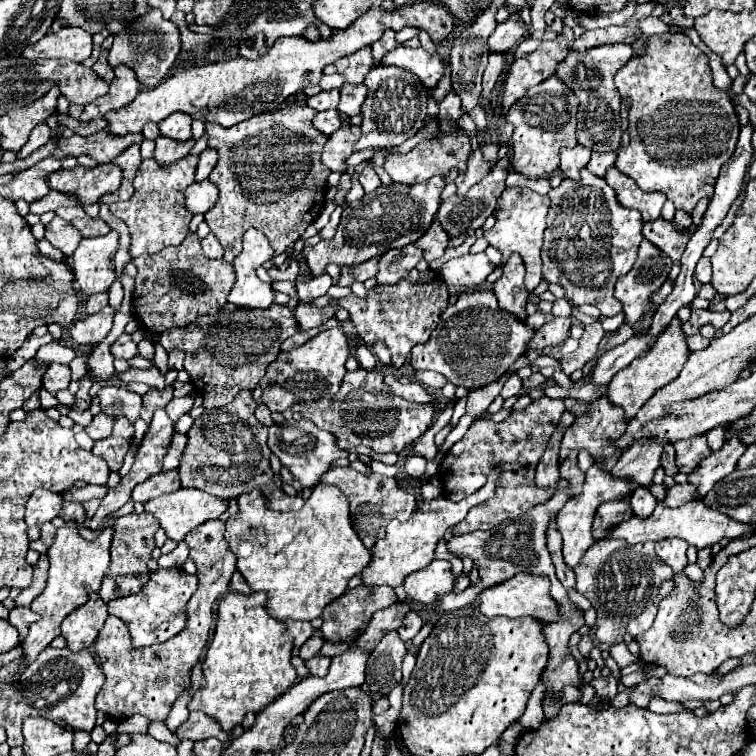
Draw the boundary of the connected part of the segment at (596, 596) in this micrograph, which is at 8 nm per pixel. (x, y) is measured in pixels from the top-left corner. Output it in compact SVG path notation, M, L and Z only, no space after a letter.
M600 540L590 546L580 560L580 566L574 570L576 574L576 590L584 594L598 618L594 628L590 630L590 638L594 646L610 648L614 644L624 642L626 624L642 612L642 606L652 602L658 594L658 588L664 580L674 578L674 570L664 566L654 554L654 544L626 544L624 540Z

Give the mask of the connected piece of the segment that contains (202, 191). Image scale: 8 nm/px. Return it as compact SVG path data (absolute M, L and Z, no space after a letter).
M210 180L194 182L186 188L186 206L192 214L206 214L218 200L216 184Z

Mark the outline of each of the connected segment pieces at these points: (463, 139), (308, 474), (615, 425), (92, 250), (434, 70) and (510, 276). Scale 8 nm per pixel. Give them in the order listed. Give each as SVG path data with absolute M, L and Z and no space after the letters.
M426 116L424 126L428 126L428 124L438 124L438 134L436 134L436 138L424 140L422 144L414 146L414 150L410 150L410 152L406 152L406 154L388 154L388 156L384 158L384 170L392 176L394 182L412 186L412 184L426 182L426 180L432 178L434 174L446 176L452 168L456 168L458 172L464 172L464 166L466 166L466 162L468 162L468 154L470 154L470 150L472 150L470 136L468 136L466 132L462 132L458 126L452 126L448 132L442 132L442 130L440 130L440 118L438 118L438 116Z
M290 420L280 426L278 424L270 426L268 446L280 458L280 462L288 466L288 470L302 484L302 488L314 488L320 482L322 474L332 466L334 460L348 456L348 452L338 446L336 436L332 436L326 430L316 428L310 420Z
M600 396L598 400L594 400L594 402L588 406L588 414L582 414L580 418L576 418L574 424L566 430L566 434L564 434L564 438L562 438L562 448L560 448L560 460L564 460L564 458L568 456L568 450L572 450L572 448L574 448L574 450L582 450L582 448L584 448L584 450L588 450L588 452L592 454L592 458L594 458L596 462L602 460L602 462L606 464L606 468L610 470L610 468L614 466L618 454L620 454L620 450L614 448L614 446L610 444L610 440L612 440L612 438L620 438L620 436L624 434L624 430L626 430L624 410L620 410L618 406L612 406L606 396Z
M118 232L84 238L72 254L72 270L76 276L76 290L92 296L108 292L114 282L114 254L118 250Z
M398 44L390 54L386 54L378 66L400 66L420 78L424 86L434 88L444 74L444 62L438 54L428 54L422 48L412 50Z
M512 254L502 270L504 274L500 276L500 280L494 282L494 294L498 298L498 304L502 310L508 310L518 320L524 320L524 306L528 302L528 290L524 286L524 262L518 254Z

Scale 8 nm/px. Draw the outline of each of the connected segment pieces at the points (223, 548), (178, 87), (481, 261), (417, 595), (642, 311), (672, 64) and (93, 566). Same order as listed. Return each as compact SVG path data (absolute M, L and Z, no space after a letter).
M222 520L204 522L204 526L198 526L196 530L188 532L184 542L190 546L190 558L198 568L196 574L198 590L194 592L186 606L188 614L186 628L168 642L146 648L134 648L132 636L128 634L128 626L124 626L120 618L108 616L98 634L96 656L106 676L106 682L96 696L96 708L118 722L134 714L144 714L150 720L168 718L176 698L190 688L190 670L198 662L208 642L212 626L212 608L216 600L220 600L228 592L230 578L236 570L236 556L232 554L228 542L224 540L224 522Z
M416 2L410 6L396 8L394 12L380 10L368 10L364 16L360 16L348 30L336 30L332 32L332 40L320 40L310 42L306 38L280 38L272 50L266 56L260 56L258 60L246 60L246 58L234 58L226 62L214 62L200 68L182 70L166 80L162 80L152 90L142 90L134 102L128 106L108 112L104 120L108 122L106 132L112 136L126 136L126 134L140 134L144 124L148 122L160 122L172 112L186 112L192 118L198 118L202 122L216 122L222 126L232 126L236 122L248 120L252 116L274 112L278 104L282 104L290 94L296 94L298 90L304 90L308 86L314 86L320 82L322 70L326 64L334 64L342 56L354 54L366 44L374 44L386 28L402 30L404 26L424 28L430 38L440 44L450 32L452 32L452 14L432 2Z
M466 254L448 260L442 266L440 276L446 282L446 286L456 286L458 290L472 290L480 286L492 270L494 266L488 262L486 254Z
M432 560L426 568L410 574L404 580L404 590L410 600L422 604L434 604L438 594L450 592L454 588L454 576L446 560Z
M642 240L640 250L638 250L638 258L636 264L632 266L632 270L618 278L616 282L616 292L614 296L624 304L624 314L626 314L626 324L630 324L636 332L644 332L650 328L652 322L652 306L650 306L650 296L668 280L668 272L672 268L672 260L666 254L660 254L660 250L656 250L656 246L652 246L652 242Z
M662 34L650 36L644 44L642 56L632 56L628 64L618 70L614 84L624 98L630 100L628 106L628 134L630 144L618 152L616 168L626 176L634 178L644 192L662 192L668 200L692 212L700 198L712 198L714 182L722 164L732 156L740 132L738 116L732 98L712 84L712 70L708 66L708 56L696 48L684 34Z
M66 522L56 530L54 544L48 548L48 558L50 558L50 572L48 572L48 582L44 592L32 602L32 612L40 614L42 618L30 626L28 636L22 640L22 648L26 654L26 662L22 666L32 664L38 654L60 634L60 624L62 620L88 602L88 594L100 590L102 578L110 566L110 542L112 542L114 528L108 526L100 532L98 538L86 540L78 532L78 522Z

